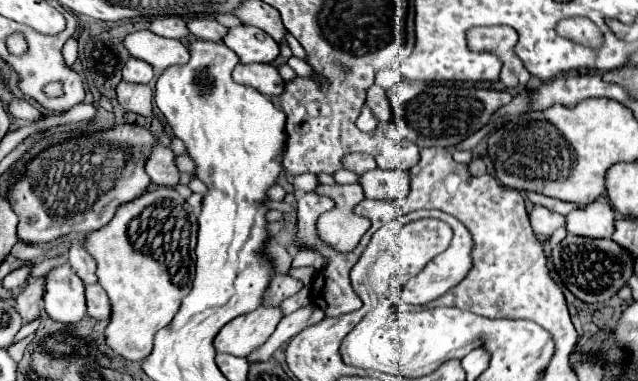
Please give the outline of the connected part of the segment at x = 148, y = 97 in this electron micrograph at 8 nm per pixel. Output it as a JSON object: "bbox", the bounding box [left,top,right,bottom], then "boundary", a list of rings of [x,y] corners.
{"bbox":[118,82,154,116],"boundary":[[[120,82],[118,84],[118,102],[130,112],[136,112],[142,116],[152,116],[154,92],[148,84]]]}

